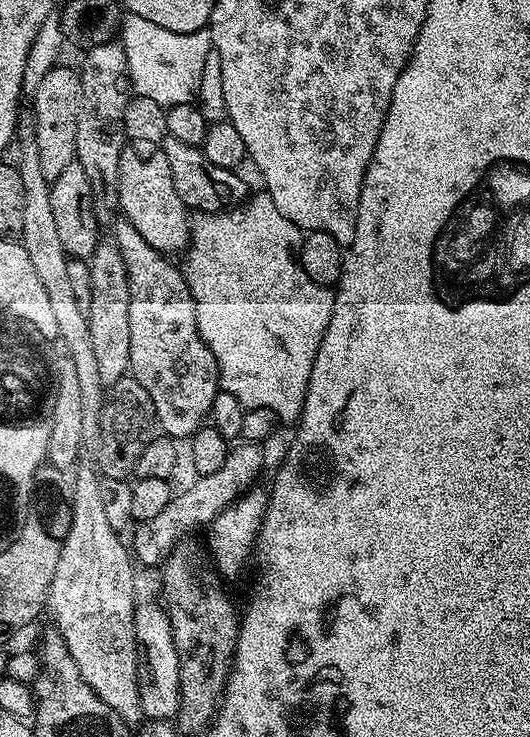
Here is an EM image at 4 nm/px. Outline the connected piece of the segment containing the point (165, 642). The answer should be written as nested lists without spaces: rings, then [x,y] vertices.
[[[141,599],[134,614],[134,634],[136,646],[140,649],[140,701],[148,720],[175,721],[176,711],[180,709],[180,679],[178,678],[178,650],[174,650],[174,634],[170,618],[163,603]]]

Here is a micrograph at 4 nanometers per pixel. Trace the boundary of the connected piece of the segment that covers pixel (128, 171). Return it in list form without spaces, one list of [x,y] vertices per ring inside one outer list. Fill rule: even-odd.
[[[128,146],[120,153],[120,161],[118,162],[118,182],[116,183],[116,198],[118,201],[119,211],[122,213],[123,219],[130,222],[130,226],[134,226],[134,230],[138,230],[138,234],[142,234],[142,238],[146,238],[146,242],[150,242],[150,246],[156,252],[165,254],[179,253],[186,244],[186,233],[190,228],[190,212],[185,208],[182,198],[178,198],[178,190],[174,190],[174,178],[170,178],[170,166],[166,162],[166,154],[158,146]]]

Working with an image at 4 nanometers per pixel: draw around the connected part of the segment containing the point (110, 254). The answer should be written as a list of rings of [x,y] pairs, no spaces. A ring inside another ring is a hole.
[[[101,239],[86,260],[90,270],[90,306],[88,325],[94,358],[98,360],[98,378],[107,386],[118,382],[128,372],[130,358],[130,298],[128,275],[115,239]]]

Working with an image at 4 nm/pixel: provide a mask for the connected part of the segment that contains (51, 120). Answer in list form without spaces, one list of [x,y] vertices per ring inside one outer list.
[[[63,66],[50,69],[42,82],[37,84],[35,92],[31,93],[30,100],[33,112],[31,115],[36,125],[38,163],[42,166],[42,178],[51,182],[58,178],[58,174],[62,174],[62,170],[66,170],[66,166],[74,163],[76,158],[76,135],[82,102],[79,71],[75,67]]]

